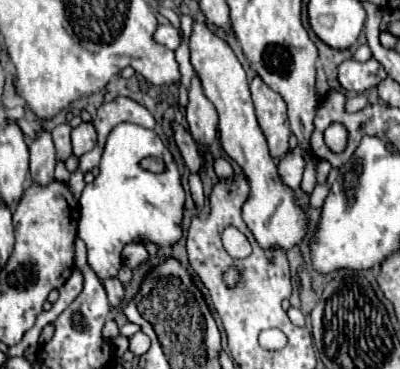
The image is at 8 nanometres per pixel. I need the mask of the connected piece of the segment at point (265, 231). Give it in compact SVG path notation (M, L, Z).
M205 23L193 25L189 49L191 49L191 65L203 83L205 97L215 105L219 113L221 147L233 161L237 161L251 187L251 193L243 205L245 225L249 227L249 231L253 233L253 237L263 249L271 249L271 247L283 251L293 249L309 233L309 215L307 209L303 209L297 203L295 191L287 187L277 175L277 165L269 155L265 135L259 129L255 119L255 109L253 109L247 77L241 63L233 55L231 47L223 39L215 37Z

